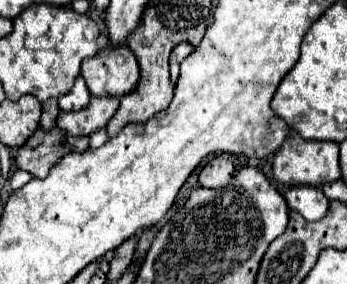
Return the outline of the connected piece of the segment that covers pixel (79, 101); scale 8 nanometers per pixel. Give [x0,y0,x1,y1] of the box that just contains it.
[59,75,89,111]

